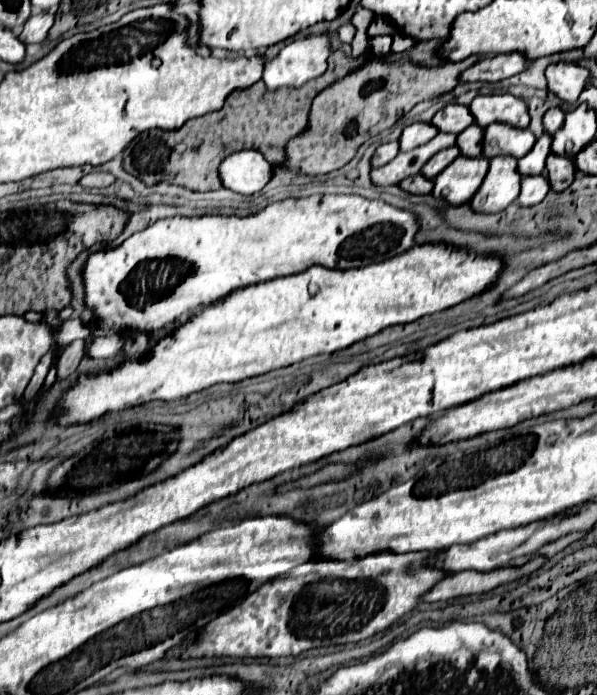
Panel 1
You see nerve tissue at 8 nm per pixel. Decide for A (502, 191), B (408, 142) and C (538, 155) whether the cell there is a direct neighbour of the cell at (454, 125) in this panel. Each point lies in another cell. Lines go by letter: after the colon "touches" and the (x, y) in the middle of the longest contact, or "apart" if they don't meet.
A: apart
B: touches (435, 126)
C: apart

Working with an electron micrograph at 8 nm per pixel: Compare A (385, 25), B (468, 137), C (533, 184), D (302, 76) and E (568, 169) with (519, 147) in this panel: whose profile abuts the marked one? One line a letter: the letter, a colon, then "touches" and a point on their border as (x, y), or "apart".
A: apart
B: touches (482, 141)
C: apart
D: apart
E: apart

